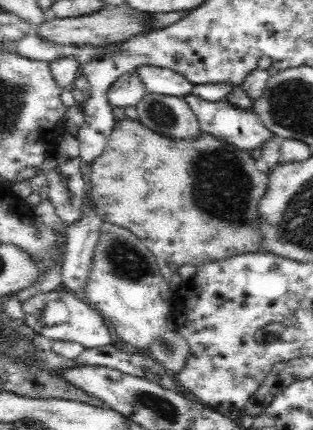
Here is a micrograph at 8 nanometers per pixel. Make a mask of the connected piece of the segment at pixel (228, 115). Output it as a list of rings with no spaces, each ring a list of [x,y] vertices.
[[[193,92],[186,94],[184,99],[196,114],[202,132],[211,134],[211,136],[219,140],[226,141],[236,148],[250,153],[252,150],[262,148],[275,136],[263,125],[259,117],[253,113],[253,110],[241,110],[227,100],[206,101]]]

